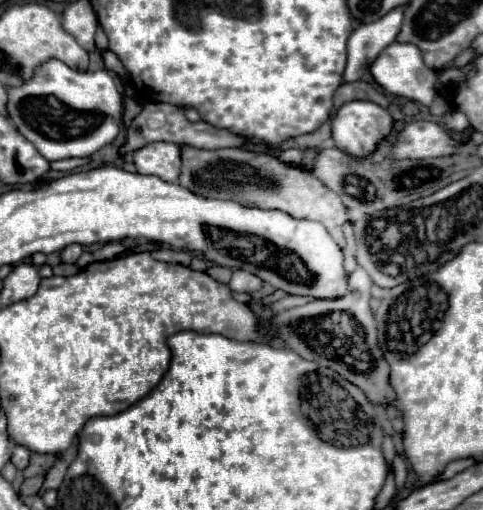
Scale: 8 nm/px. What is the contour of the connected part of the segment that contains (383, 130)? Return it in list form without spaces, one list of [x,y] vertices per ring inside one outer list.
[[[355,100],[355,102],[347,102],[339,108],[337,118],[334,118],[331,125],[331,136],[335,142],[335,146],[345,152],[347,156],[355,156],[355,158],[367,158],[371,156],[377,146],[389,136],[393,128],[393,118],[391,114],[373,104],[373,102],[363,102],[363,100]]]

